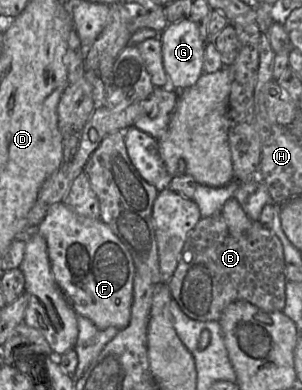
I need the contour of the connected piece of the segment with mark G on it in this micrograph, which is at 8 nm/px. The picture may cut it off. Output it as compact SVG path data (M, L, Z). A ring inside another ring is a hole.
M190 18L169 23L158 37L162 45L163 66L169 86L183 90L194 85L204 73L206 42Z

